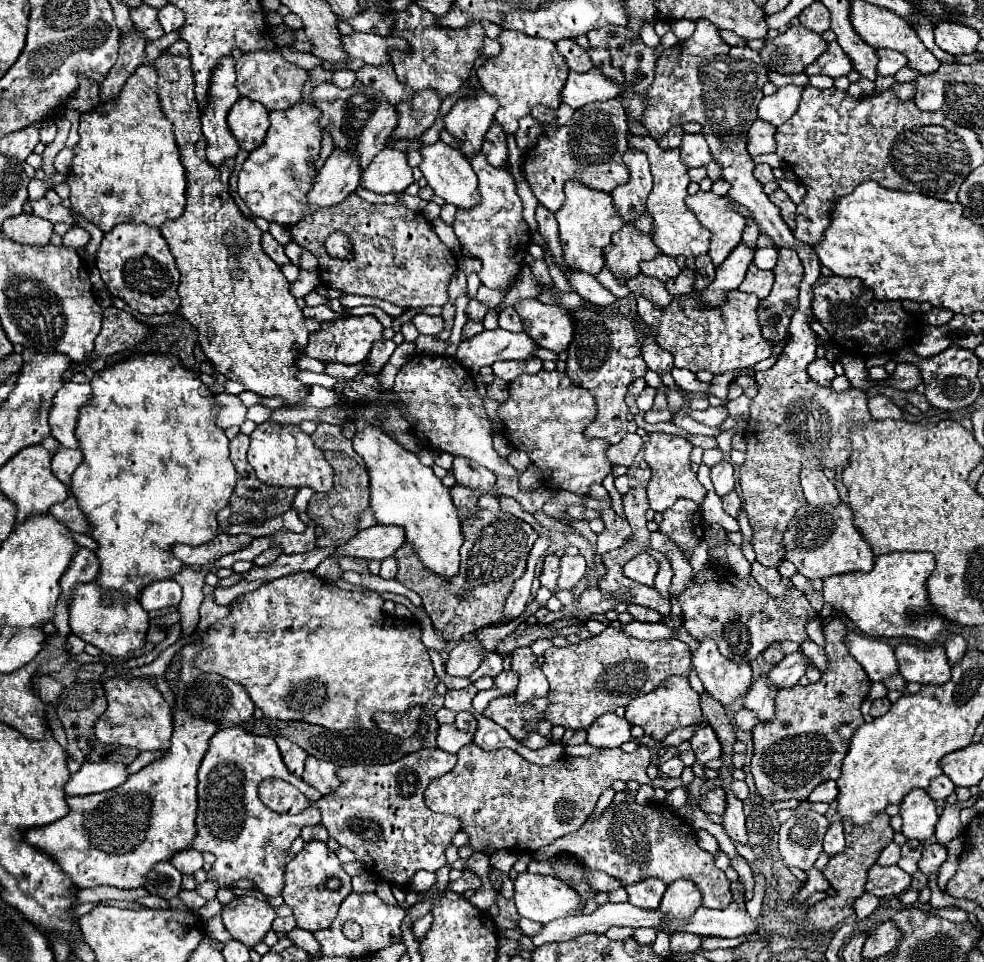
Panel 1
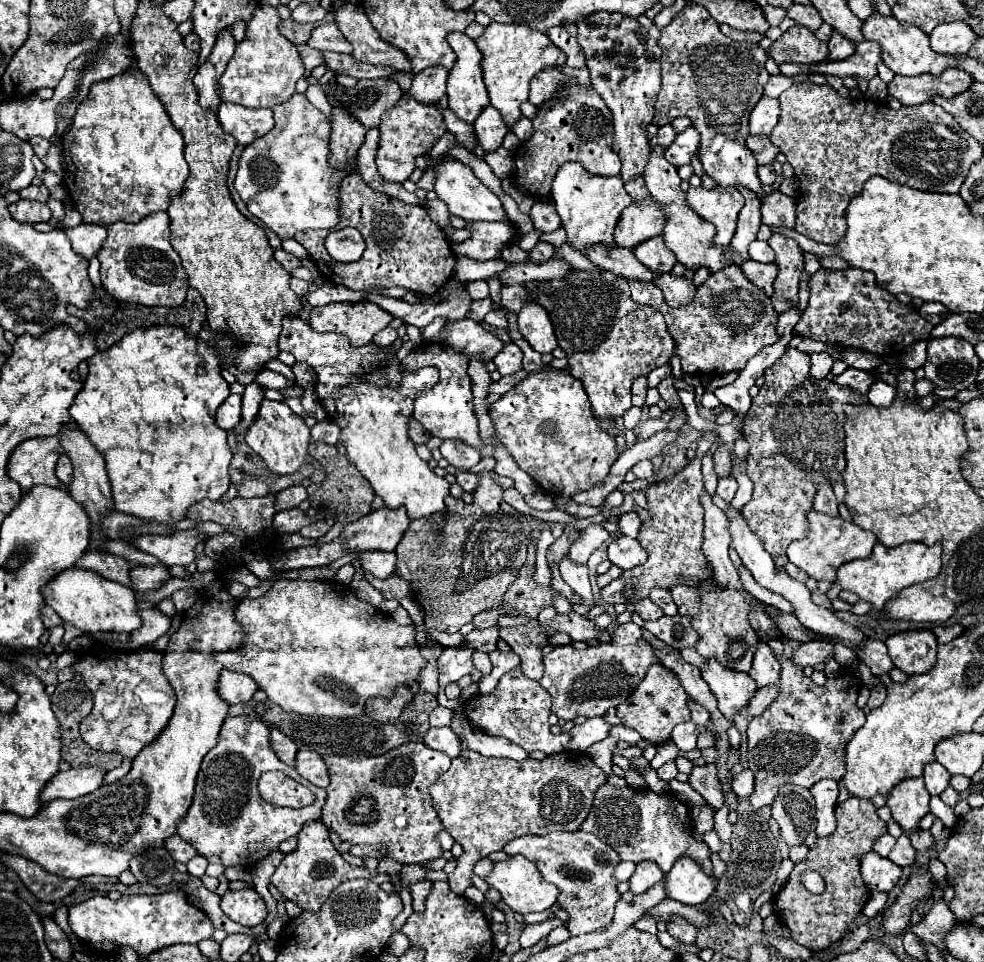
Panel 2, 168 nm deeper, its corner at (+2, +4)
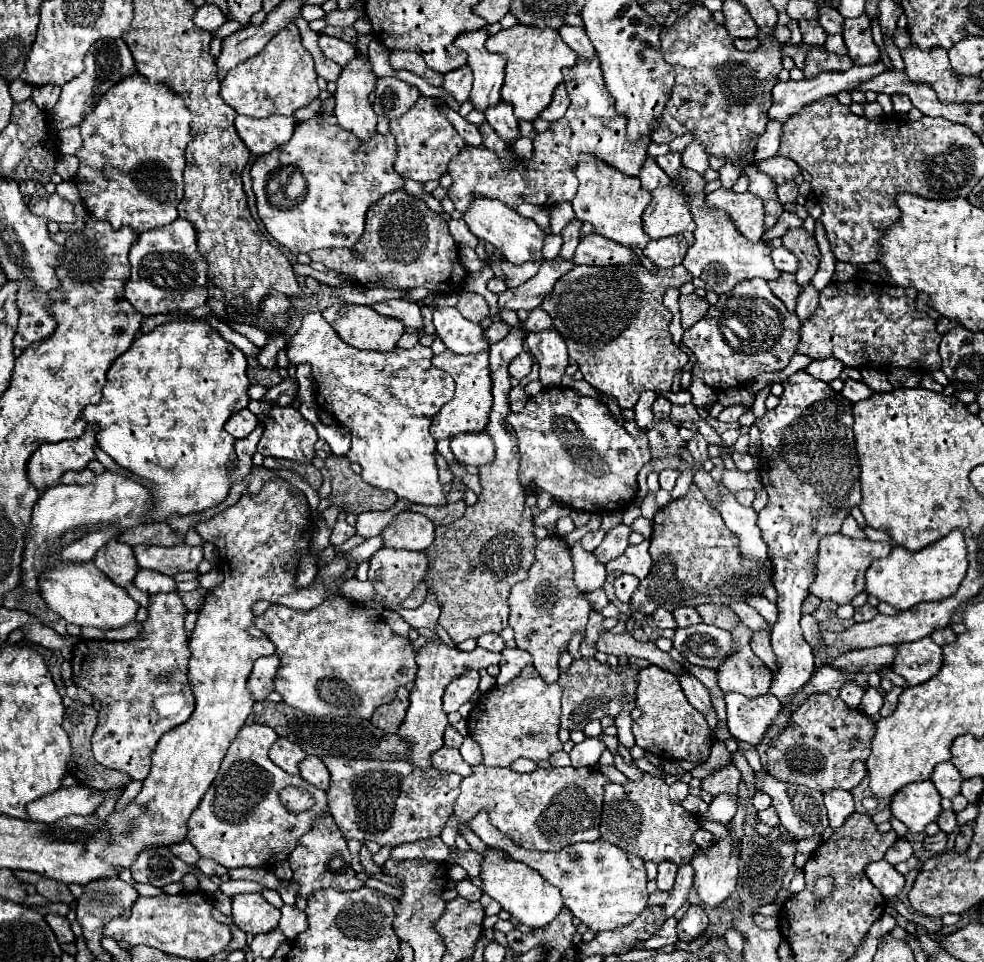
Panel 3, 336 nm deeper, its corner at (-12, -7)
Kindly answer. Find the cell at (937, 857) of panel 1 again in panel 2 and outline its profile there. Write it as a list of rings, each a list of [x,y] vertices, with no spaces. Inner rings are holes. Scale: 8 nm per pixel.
[[[917,829],[917,831],[911,833],[911,843],[913,843],[913,847],[915,847],[917,851],[925,853],[925,851],[929,851],[929,849],[933,847],[933,837],[931,837],[929,831]]]

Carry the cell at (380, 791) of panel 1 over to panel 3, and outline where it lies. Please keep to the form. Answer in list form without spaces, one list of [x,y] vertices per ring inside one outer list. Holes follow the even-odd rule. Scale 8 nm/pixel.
[[[321,756],[321,760],[325,762],[331,774],[331,786],[327,790],[327,806],[347,840],[349,838],[355,838],[359,842],[375,840],[381,846],[385,844],[399,846],[403,842],[415,842],[439,836],[459,796],[461,778],[457,774],[439,774],[439,770],[435,768],[423,772],[405,760],[381,762],[381,760],[351,760],[343,756]]]

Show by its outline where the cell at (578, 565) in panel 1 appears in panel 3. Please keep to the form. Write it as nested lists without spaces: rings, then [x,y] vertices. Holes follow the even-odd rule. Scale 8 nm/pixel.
[[[619,524],[615,528],[611,528],[603,542],[599,544],[599,548],[593,552],[595,558],[601,562],[601,564],[607,564],[609,560],[617,558],[619,554],[625,552],[625,548],[629,546],[629,534],[631,534],[631,526],[625,526],[625,524]]]

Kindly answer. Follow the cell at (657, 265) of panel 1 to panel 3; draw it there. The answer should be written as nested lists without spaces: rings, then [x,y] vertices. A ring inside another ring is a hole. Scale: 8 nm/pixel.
[[[683,232],[659,240],[651,240],[645,248],[643,254],[659,268],[671,268],[683,262],[683,254],[693,242],[693,232]]]

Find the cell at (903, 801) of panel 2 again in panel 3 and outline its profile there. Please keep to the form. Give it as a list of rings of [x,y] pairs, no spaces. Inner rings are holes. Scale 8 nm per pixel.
[[[931,780],[907,784],[895,792],[895,798],[891,798],[891,814],[915,834],[935,822],[939,812],[941,796]]]

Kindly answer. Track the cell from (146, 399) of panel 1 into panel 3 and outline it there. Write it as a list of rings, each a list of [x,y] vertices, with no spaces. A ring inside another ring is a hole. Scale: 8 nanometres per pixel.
[[[195,318],[195,320],[173,320],[173,322],[169,322],[169,324],[161,324],[161,326],[157,326],[155,330],[151,330],[151,332],[147,332],[147,334],[141,334],[139,338],[133,340],[131,348],[129,348],[125,354],[121,354],[121,356],[111,364],[111,368],[107,370],[107,384],[105,384],[105,388],[103,388],[103,400],[101,400],[99,404],[95,404],[95,406],[87,406],[87,408],[83,410],[83,418],[85,418],[87,422],[99,424],[97,444],[99,444],[99,448],[101,448],[103,452],[107,452],[121,468],[125,468],[125,470],[133,472],[135,476],[147,480],[147,484],[153,488],[153,494],[155,494],[155,498],[157,498],[157,502],[159,502],[157,508],[155,508],[153,520],[165,522],[165,518],[169,518],[171,512],[175,512],[175,514],[195,514],[195,512],[203,512],[203,510],[207,510],[207,508],[219,506],[219,504],[227,498],[227,492],[229,492],[229,488],[231,488],[229,468],[231,468],[231,464],[233,464],[233,460],[235,460],[235,452],[233,452],[233,442],[235,442],[235,438],[233,438],[229,432],[225,432],[223,426],[225,426],[225,422],[229,420],[229,416],[231,416],[233,412],[239,412],[239,410],[247,408],[247,404],[249,404],[249,400],[251,400],[249,394],[247,394],[249,386],[251,386],[251,382],[249,382],[249,378],[247,378],[247,358],[245,358],[245,354],[243,354],[239,348],[235,348],[231,342],[227,342],[227,340],[225,340],[217,330],[213,330],[203,318],[199,318],[199,320],[197,320],[197,318]]]

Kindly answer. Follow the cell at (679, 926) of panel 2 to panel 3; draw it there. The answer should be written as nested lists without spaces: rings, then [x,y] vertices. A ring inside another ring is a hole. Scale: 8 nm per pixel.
[[[691,904],[689,910],[685,912],[685,916],[677,922],[679,940],[683,940],[683,942],[691,942],[705,928],[707,928],[707,914],[705,914],[703,906],[697,906],[697,904]]]

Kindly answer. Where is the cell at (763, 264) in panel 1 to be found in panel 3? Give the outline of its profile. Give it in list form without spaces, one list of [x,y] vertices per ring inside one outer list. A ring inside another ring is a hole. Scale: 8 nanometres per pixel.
[[[781,246],[781,248],[773,248],[771,258],[773,258],[775,266],[777,266],[781,272],[795,274],[797,268],[799,268],[799,260],[797,260],[797,256],[795,256],[791,250],[787,250],[785,246]]]

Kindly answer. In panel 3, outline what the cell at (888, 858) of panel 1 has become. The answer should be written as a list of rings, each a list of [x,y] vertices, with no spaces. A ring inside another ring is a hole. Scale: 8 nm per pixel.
[[[899,838],[889,850],[887,850],[887,854],[885,854],[885,860],[889,862],[889,864],[897,864],[897,862],[905,862],[905,860],[909,860],[911,858],[911,854],[913,854],[913,848],[911,848],[911,844],[905,840],[905,838]]]

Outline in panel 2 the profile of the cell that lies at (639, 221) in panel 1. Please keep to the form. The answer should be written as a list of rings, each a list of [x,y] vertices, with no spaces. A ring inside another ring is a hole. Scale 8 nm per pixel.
[[[641,177],[641,179],[633,179],[633,183],[627,183],[627,185],[625,185],[625,191],[633,197],[633,203],[639,203],[639,201],[643,201],[643,199],[651,197],[651,195],[649,195],[649,191],[645,191],[643,177]]]

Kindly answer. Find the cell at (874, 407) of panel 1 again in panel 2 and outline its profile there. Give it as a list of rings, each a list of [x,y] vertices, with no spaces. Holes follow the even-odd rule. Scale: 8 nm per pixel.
[[[879,381],[871,387],[867,397],[869,397],[871,405],[875,405],[875,407],[889,407],[895,399],[895,389],[891,385],[887,385],[885,381]]]

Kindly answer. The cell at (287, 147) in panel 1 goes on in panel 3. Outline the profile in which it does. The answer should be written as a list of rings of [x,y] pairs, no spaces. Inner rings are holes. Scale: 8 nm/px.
[[[319,114],[311,120],[299,122],[295,124],[293,138],[287,144],[259,156],[251,166],[259,218],[263,220],[267,232],[293,254],[311,252],[317,248],[353,248],[363,234],[367,210],[385,194],[403,188],[403,178],[393,170],[395,156],[397,144],[391,132],[375,132],[375,136],[371,136],[367,142],[359,142],[359,138],[337,124],[333,114]]]

